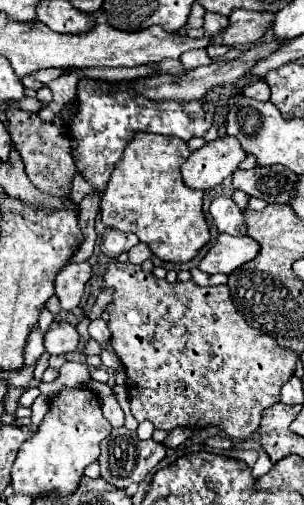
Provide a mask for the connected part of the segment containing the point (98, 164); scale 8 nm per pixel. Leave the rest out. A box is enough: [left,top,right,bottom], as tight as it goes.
[68,80,212,190]

